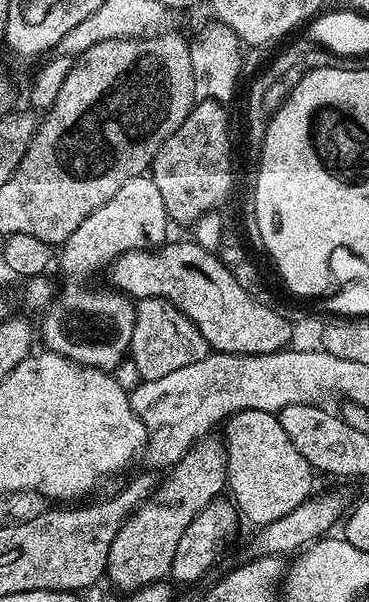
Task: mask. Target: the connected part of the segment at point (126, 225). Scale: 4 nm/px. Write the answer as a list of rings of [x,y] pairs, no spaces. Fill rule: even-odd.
[[[143,175],[141,177],[133,177],[128,179],[128,183],[124,183],[124,187],[120,187],[120,191],[116,191],[116,195],[112,195],[112,199],[108,199],[108,203],[104,203],[104,207],[100,207],[96,211],[92,211],[92,215],[88,215],[88,219],[84,219],[84,223],[80,223],[80,227],[76,227],[76,231],[72,231],[72,235],[68,235],[68,239],[62,242],[60,246],[60,261],[62,257],[62,269],[66,273],[94,273],[97,269],[105,270],[116,258],[125,253],[131,253],[133,249],[157,249],[159,245],[167,240],[166,225],[168,226],[168,218],[166,216],[166,208],[164,207],[164,199],[160,199],[160,191],[156,188],[153,177]]]

